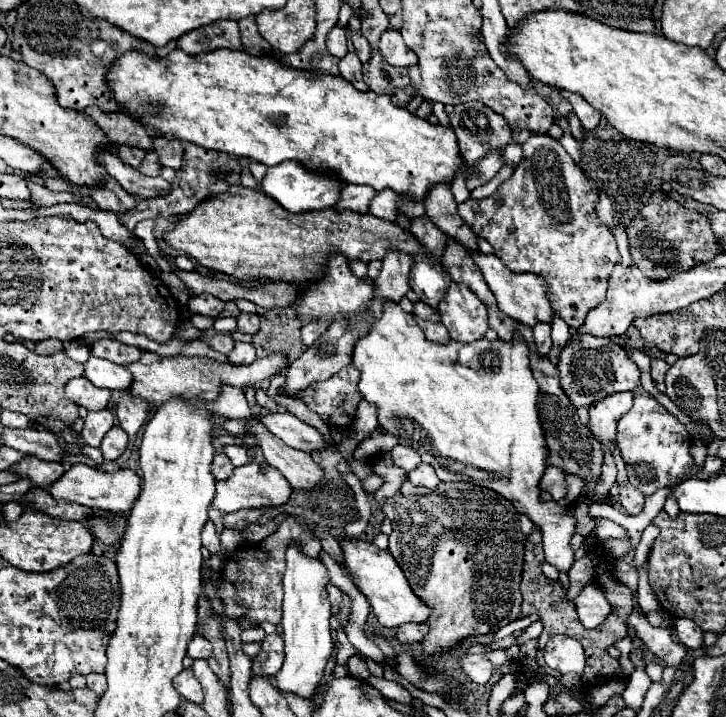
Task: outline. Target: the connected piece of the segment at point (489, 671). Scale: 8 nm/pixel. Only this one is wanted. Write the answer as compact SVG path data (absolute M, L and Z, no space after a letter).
M467 654L461 658L461 666L467 676L477 684L487 684L495 672L495 666L483 654Z

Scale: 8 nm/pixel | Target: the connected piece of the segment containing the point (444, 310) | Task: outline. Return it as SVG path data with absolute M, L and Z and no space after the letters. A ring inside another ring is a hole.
M451 284L437 310L451 340L481 340L489 328L485 304L465 284Z

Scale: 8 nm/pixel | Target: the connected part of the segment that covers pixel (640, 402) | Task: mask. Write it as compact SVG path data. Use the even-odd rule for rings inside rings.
M637 388L633 390L633 396L633 408L621 416L617 424L617 444L627 466L629 482L649 496L659 488L677 484L677 480L681 480L681 476L691 468L691 436L675 416L671 416L653 396L649 396L649 392Z

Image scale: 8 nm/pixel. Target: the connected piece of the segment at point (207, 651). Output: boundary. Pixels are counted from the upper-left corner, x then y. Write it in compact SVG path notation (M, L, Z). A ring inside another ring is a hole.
M195 634L195 638L189 642L187 656L191 658L209 658L213 654L213 648L209 648L209 640L205 640L201 634Z

